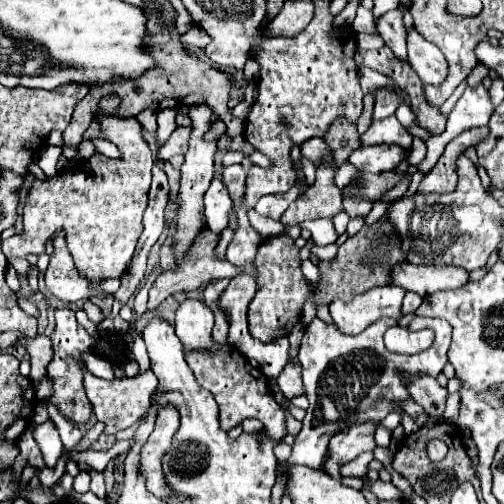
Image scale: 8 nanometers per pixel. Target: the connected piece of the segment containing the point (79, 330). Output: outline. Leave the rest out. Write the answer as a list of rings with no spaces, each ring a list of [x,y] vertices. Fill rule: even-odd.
[[[56,308],[54,312],[56,316],[56,328],[50,336],[52,340],[52,348],[54,348],[54,356],[48,364],[48,378],[52,380],[52,396],[50,402],[60,410],[60,414],[64,414],[68,420],[72,420],[74,424],[82,426],[90,420],[92,416],[92,404],[88,402],[86,394],[84,394],[84,370],[86,370],[86,362],[82,358],[84,352],[94,352],[98,356],[104,356],[108,360],[120,360],[126,358],[126,350],[124,346],[120,346],[120,340],[116,338],[116,342],[106,342],[106,336],[96,334],[92,336],[86,328],[78,326],[76,318],[74,318],[74,310],[70,308]]]

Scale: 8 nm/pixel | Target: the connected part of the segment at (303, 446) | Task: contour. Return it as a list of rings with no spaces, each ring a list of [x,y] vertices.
[[[318,318],[306,324],[298,358],[302,364],[304,394],[310,400],[310,406],[306,410],[306,418],[302,420],[302,430],[292,446],[288,464],[320,468],[328,450],[328,440],[334,434],[348,430],[348,426],[354,424],[380,424],[390,412],[398,412],[402,416],[402,428],[406,434],[414,434],[418,430],[416,420],[400,410],[400,402],[410,400],[404,378],[412,378],[416,374],[438,376],[442,372],[444,364],[448,362],[446,354],[452,340],[452,326],[448,322],[440,322],[432,348],[414,356],[392,354],[386,350],[382,336],[390,326],[394,326],[394,320],[384,318],[376,320],[356,336],[348,336],[336,330],[334,324],[326,324]]]

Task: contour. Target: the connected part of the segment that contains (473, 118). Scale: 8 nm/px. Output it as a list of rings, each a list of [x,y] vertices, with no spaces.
[[[484,86],[466,88],[464,94],[460,96],[460,100],[456,102],[454,110],[448,114],[446,130],[436,138],[426,140],[428,154],[426,154],[426,160],[418,164],[418,170],[428,172],[436,164],[436,160],[440,158],[440,154],[444,152],[446,144],[452,138],[456,138],[460,132],[464,132],[468,128],[486,126],[492,112],[494,110],[492,110],[492,104],[490,104],[490,98],[488,98],[488,90]]]

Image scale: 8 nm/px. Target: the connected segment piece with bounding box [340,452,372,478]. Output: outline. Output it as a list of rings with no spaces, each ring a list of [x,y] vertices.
[[[364,452],[364,454],[360,454],[358,458],[354,458],[352,462],[348,462],[348,464],[344,464],[342,468],[340,468],[340,474],[342,476],[358,476],[358,478],[362,478],[366,472],[368,472],[368,462],[372,460],[372,452]]]

